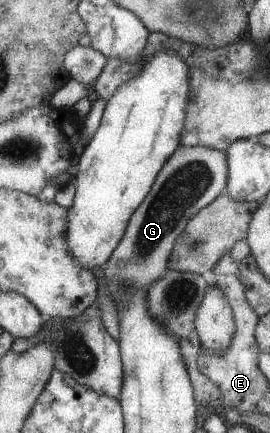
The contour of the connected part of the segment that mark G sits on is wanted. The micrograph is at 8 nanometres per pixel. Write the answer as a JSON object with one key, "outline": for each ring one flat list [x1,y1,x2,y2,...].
{"outline":[[180,147,155,176,150,194,132,214,126,232,113,254,102,266,104,288,117,309,126,290,145,290,166,271,167,262,178,236,202,207,224,192,228,180,227,154,206,147]]}

